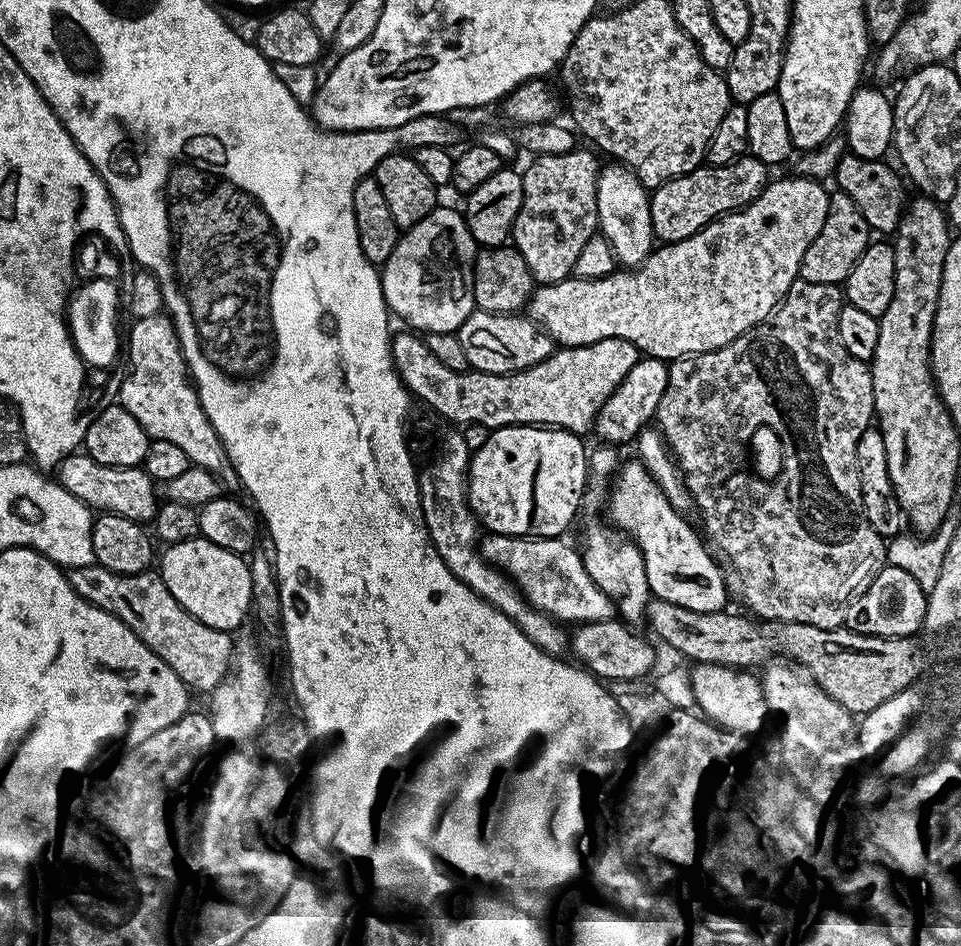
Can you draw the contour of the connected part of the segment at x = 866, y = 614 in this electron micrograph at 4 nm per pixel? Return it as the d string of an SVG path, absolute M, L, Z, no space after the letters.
M888 564L872 579L870 586L866 586L866 590L859 592L849 602L843 627L851 632L878 638L912 638L917 635L916 631L924 628L927 605L928 593L918 586L918 582L914 582L914 577L906 574L906 570L898 570L898 566Z

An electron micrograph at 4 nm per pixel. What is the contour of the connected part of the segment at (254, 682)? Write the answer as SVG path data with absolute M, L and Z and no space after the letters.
M241 631L235 637L231 664L222 682L209 693L206 712L211 728L219 741L234 742L236 746L256 735L265 727L270 700L270 674L268 664L256 649L256 640L250 633Z

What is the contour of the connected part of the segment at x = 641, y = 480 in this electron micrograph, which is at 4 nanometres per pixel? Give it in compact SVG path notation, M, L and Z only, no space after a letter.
M625 459L619 465L611 481L606 496L607 519L636 543L644 555L646 578L650 582L653 597L699 612L725 611L728 588L724 585L719 566L712 561L713 553L704 549L705 541L701 535L698 532L696 534L674 506L670 506L666 494L662 494L658 482L654 482L646 466L639 459L631 459Z

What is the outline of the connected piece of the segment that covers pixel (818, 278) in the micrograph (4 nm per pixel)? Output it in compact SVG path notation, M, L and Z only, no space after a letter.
M833 191L828 202L826 222L822 222L822 230L818 238L814 238L806 254L802 254L799 279L806 282L843 285L850 270L854 270L858 258L866 251L869 243L870 229L856 203L845 192Z

